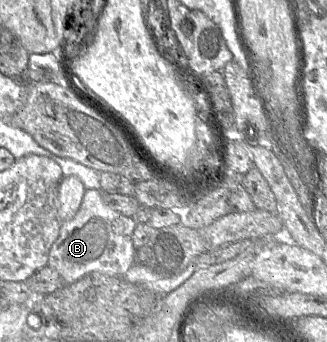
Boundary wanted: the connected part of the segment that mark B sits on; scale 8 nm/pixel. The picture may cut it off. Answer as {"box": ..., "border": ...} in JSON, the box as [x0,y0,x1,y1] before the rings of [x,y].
{"box":[48,189,136,285],"border":[[[86,189],[75,216],[61,223],[59,236],[49,252],[48,265],[61,275],[65,285],[75,283],[92,272],[123,277],[134,263],[132,235],[136,226],[134,218],[105,204],[101,190]]]}

